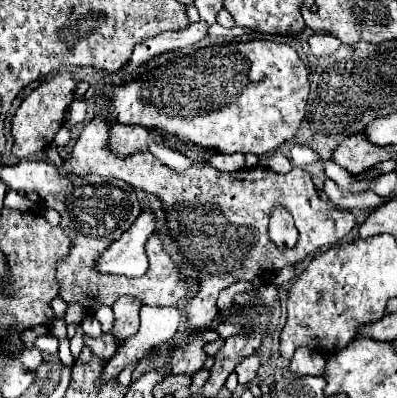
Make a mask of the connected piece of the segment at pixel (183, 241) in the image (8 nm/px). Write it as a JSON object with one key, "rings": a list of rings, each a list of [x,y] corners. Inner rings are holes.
{"rings":[[[105,109],[99,111],[79,135],[69,159],[57,169],[65,177],[101,175],[123,179],[129,185],[153,193],[163,201],[171,237],[179,241],[185,259],[199,269],[199,295],[193,297],[185,307],[185,319],[195,329],[205,327],[215,319],[219,311],[217,295],[231,283],[241,279],[253,281],[261,271],[269,271],[271,267],[279,271],[285,267],[285,259],[287,265],[295,265],[307,255],[319,251],[319,247],[337,243],[357,225],[353,213],[341,211],[329,201],[321,199],[311,183],[311,175],[299,167],[291,169],[287,175],[275,173],[267,167],[223,173],[211,163],[197,163],[187,171],[173,171],[149,151],[117,157],[109,149],[109,129],[113,121],[115,119],[111,113],[105,113]],[[283,201],[301,233],[297,245],[289,251],[277,249],[267,233],[269,213]]]}

